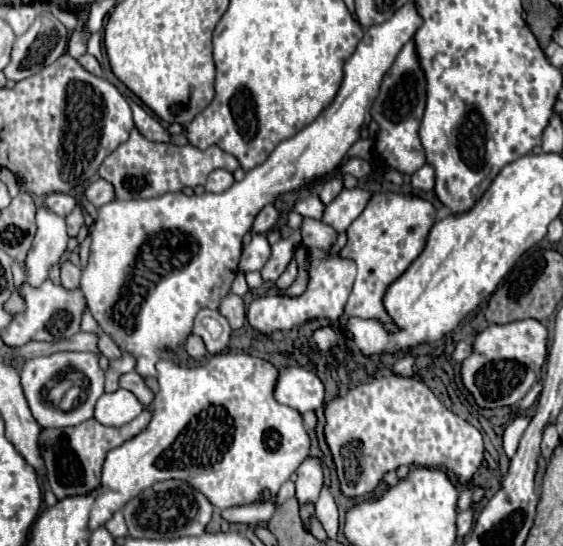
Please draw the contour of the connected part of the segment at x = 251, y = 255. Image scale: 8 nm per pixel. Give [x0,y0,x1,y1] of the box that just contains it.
[240,235,270,273]

